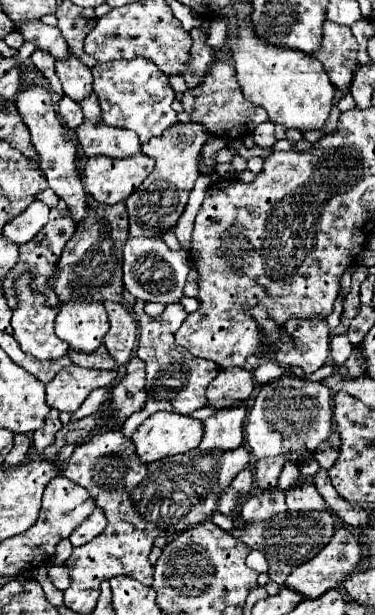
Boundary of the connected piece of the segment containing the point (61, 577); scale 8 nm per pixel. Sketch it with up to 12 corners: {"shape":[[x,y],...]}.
{"shape":[[50,565],[48,577],[54,587],[66,591],[70,573],[66,565]]}

